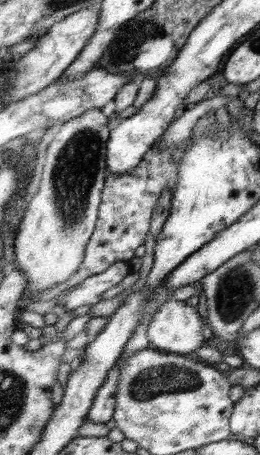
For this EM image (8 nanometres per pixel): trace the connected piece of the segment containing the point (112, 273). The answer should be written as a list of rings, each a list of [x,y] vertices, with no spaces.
[[[128,261],[113,263],[107,271],[90,276],[65,295],[59,295],[57,304],[65,306],[67,311],[85,304],[97,304],[102,299],[103,292],[117,286],[131,271],[132,267]]]

